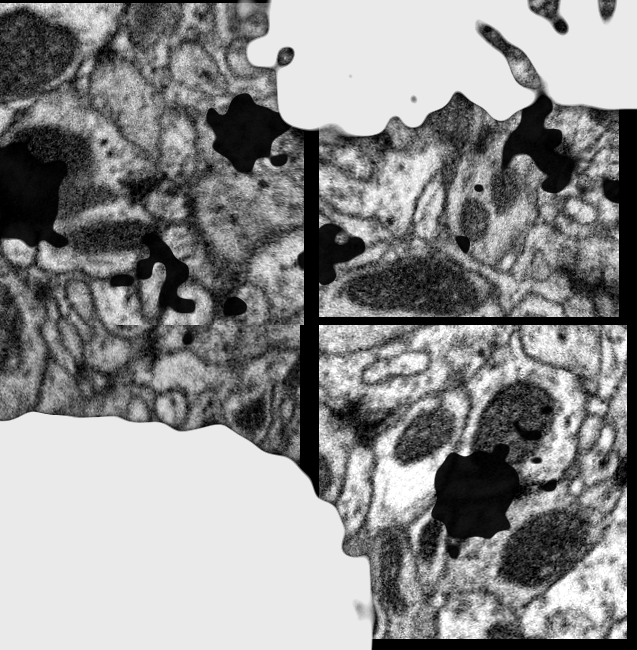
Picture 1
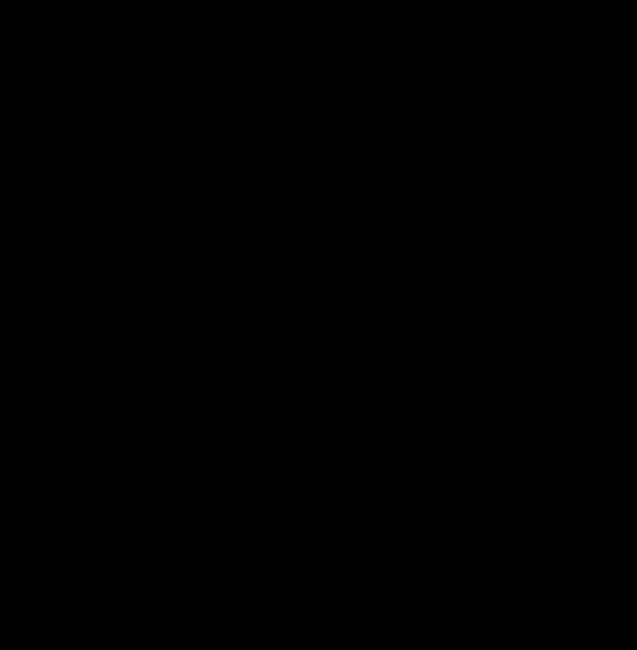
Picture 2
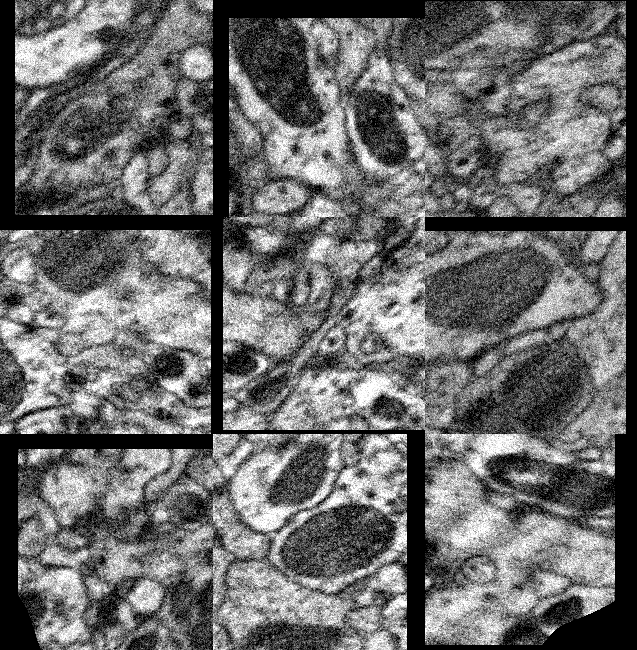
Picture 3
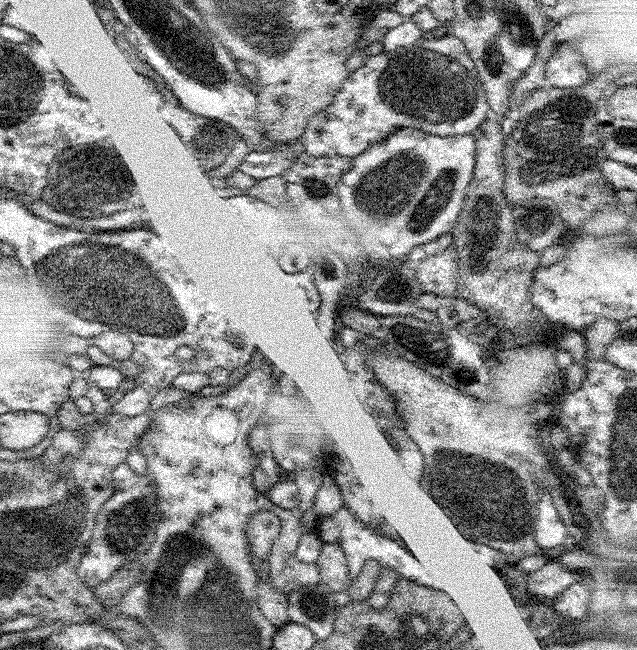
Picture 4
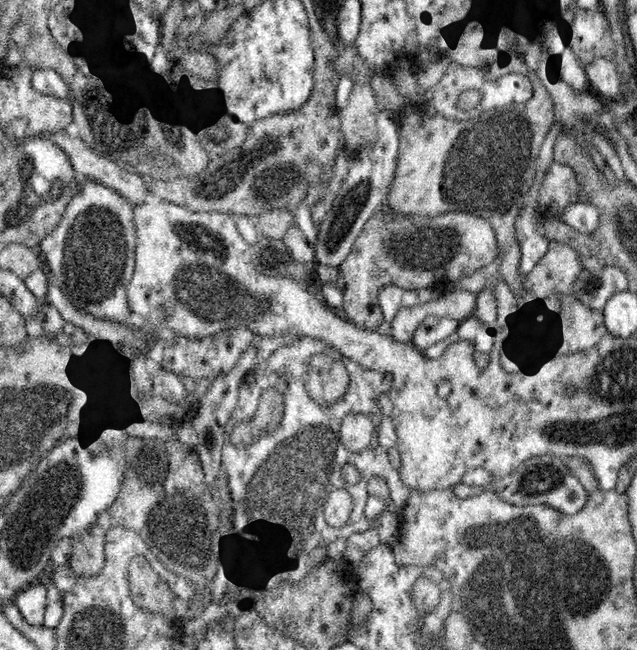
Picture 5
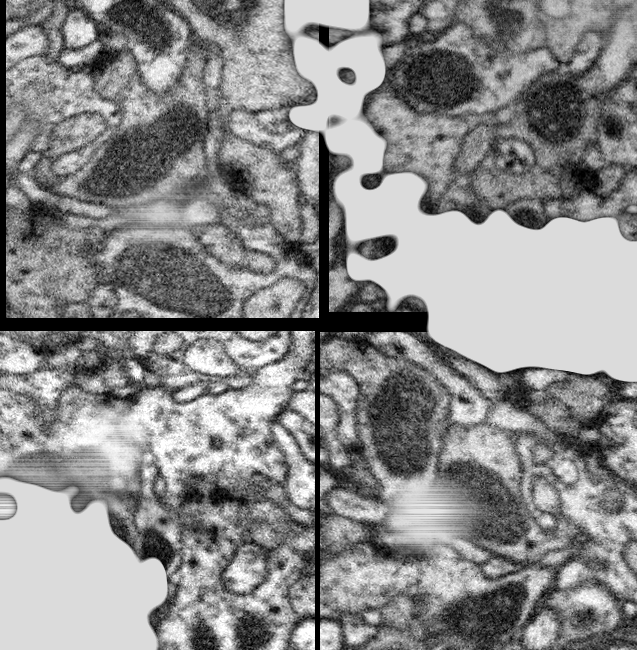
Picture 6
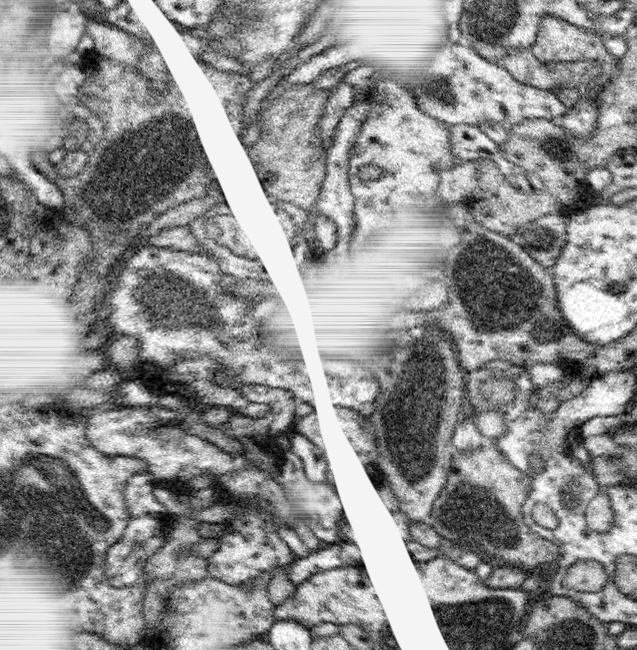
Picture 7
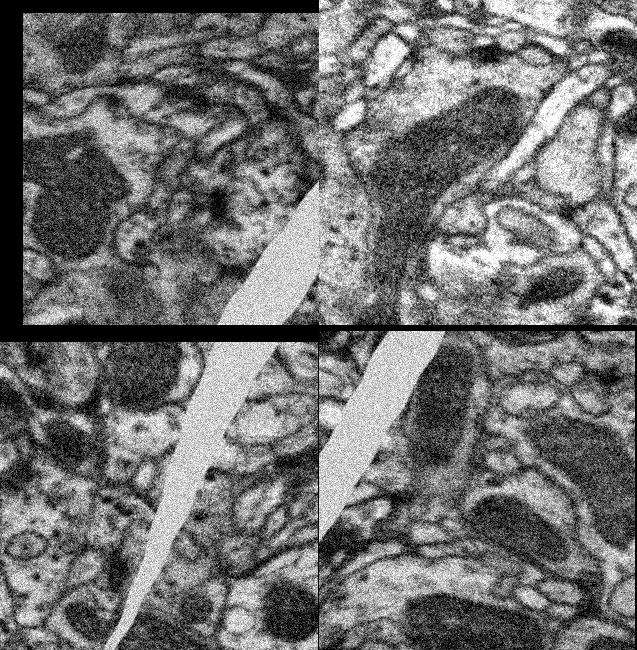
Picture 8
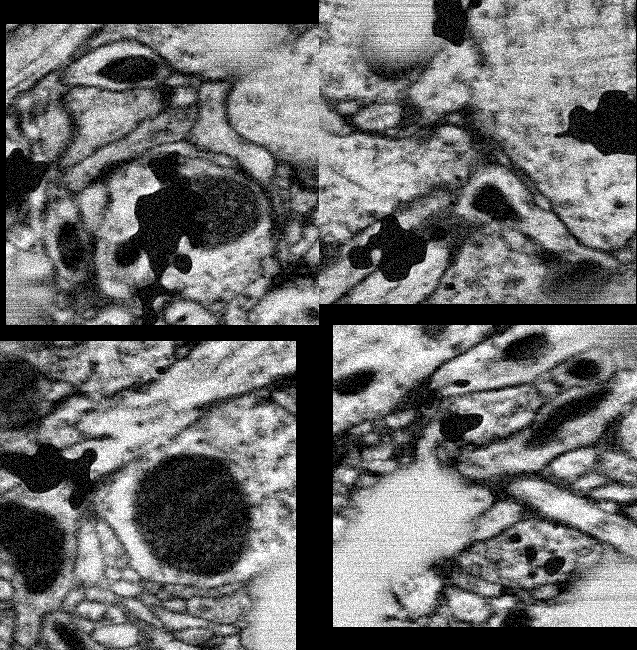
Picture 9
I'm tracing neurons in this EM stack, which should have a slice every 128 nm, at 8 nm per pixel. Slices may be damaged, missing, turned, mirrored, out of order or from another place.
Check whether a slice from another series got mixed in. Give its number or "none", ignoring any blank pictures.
9

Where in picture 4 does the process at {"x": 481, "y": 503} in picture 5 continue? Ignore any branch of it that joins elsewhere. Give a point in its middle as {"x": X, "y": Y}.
{"x": 3, "y": 541}

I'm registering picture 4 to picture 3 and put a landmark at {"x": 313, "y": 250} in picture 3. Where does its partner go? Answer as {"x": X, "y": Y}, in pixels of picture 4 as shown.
{"x": 270, "y": 402}

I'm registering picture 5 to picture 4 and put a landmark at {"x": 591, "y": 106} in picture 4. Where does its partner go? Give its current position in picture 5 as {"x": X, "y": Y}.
{"x": 89, "y": 80}

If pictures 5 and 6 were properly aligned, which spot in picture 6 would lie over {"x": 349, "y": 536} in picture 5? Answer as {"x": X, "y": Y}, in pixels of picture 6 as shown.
{"x": 94, "y": 344}

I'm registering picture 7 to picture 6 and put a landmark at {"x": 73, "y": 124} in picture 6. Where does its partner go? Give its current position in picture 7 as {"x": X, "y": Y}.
{"x": 64, "y": 123}

